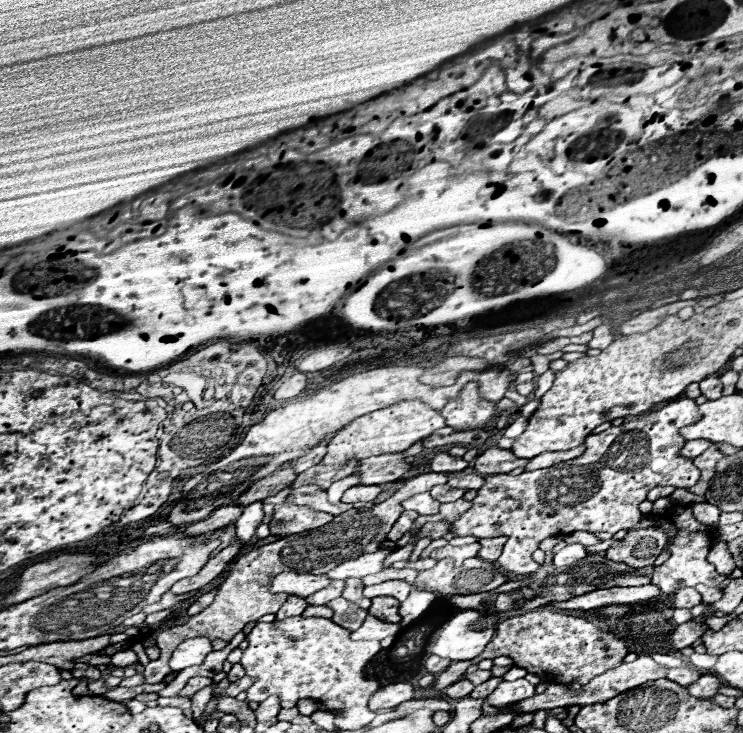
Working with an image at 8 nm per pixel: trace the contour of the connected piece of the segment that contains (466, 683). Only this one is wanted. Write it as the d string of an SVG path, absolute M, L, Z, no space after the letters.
M462 678L462 680L454 682L452 686L448 686L448 688L444 690L444 694L446 694L448 698L452 698L452 700L462 700L462 698L466 698L472 690L474 690L474 684L472 684L470 680Z

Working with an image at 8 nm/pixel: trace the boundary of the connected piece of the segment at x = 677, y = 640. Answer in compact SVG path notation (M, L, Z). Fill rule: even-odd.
M688 620L688 622L680 624L680 626L672 632L670 648L672 648L672 650L682 650L682 648L686 648L686 646L692 646L706 630L708 630L708 626L706 626L704 622Z

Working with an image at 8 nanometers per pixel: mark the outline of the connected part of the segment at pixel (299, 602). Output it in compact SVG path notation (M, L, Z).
M288 596L288 600L282 604L282 608L278 610L276 618L284 618L284 616L296 616L296 614L302 614L304 608L306 608L306 600L300 598L300 596Z

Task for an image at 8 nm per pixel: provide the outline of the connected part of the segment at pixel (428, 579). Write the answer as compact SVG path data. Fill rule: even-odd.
M444 558L434 568L422 570L416 578L416 586L438 590L440 594L472 594L494 590L506 580L508 576L504 572L482 558L468 558L462 566L454 566L454 560Z

